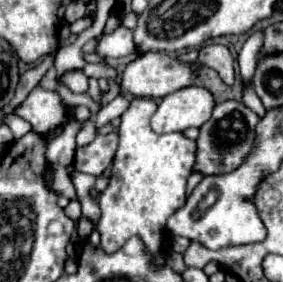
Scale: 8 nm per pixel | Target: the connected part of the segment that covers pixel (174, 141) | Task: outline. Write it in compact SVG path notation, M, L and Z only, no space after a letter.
M132 99L118 127L120 145L112 163L112 173L106 191L98 197L102 217L96 225L100 231L100 247L106 253L118 251L130 237L138 235L148 251L164 263L166 249L166 219L186 201L186 181L196 161L196 141L184 133L158 135L150 127L150 117L156 111L152 99Z

